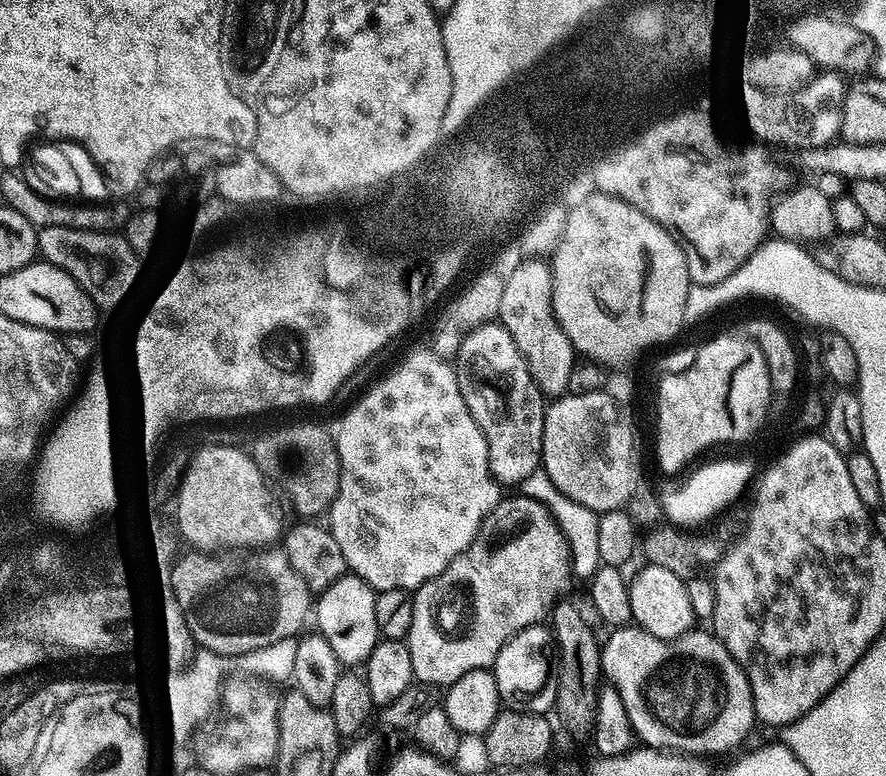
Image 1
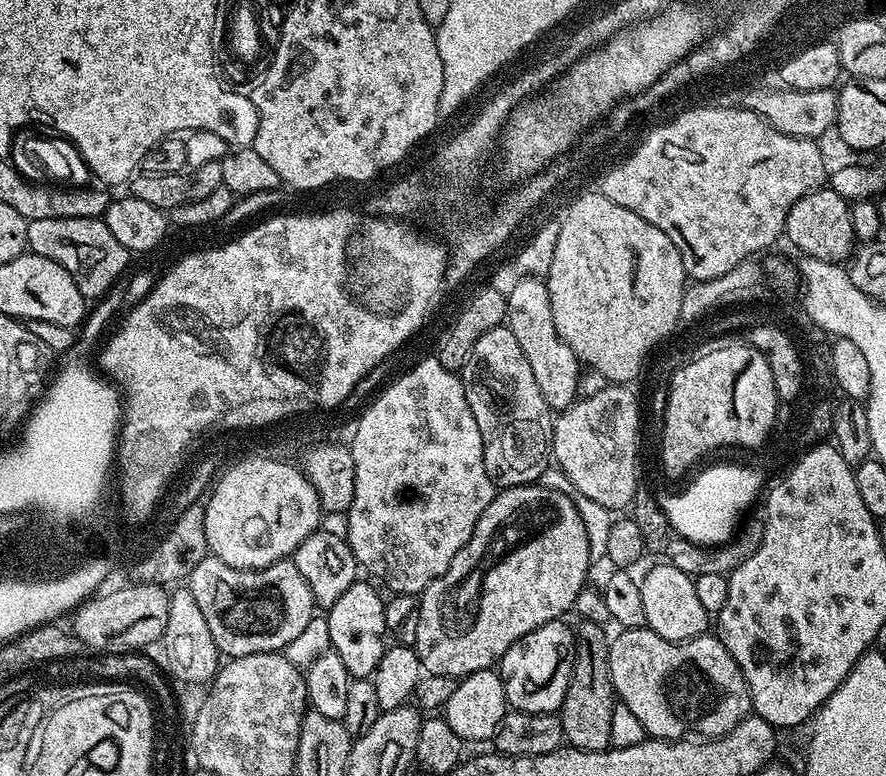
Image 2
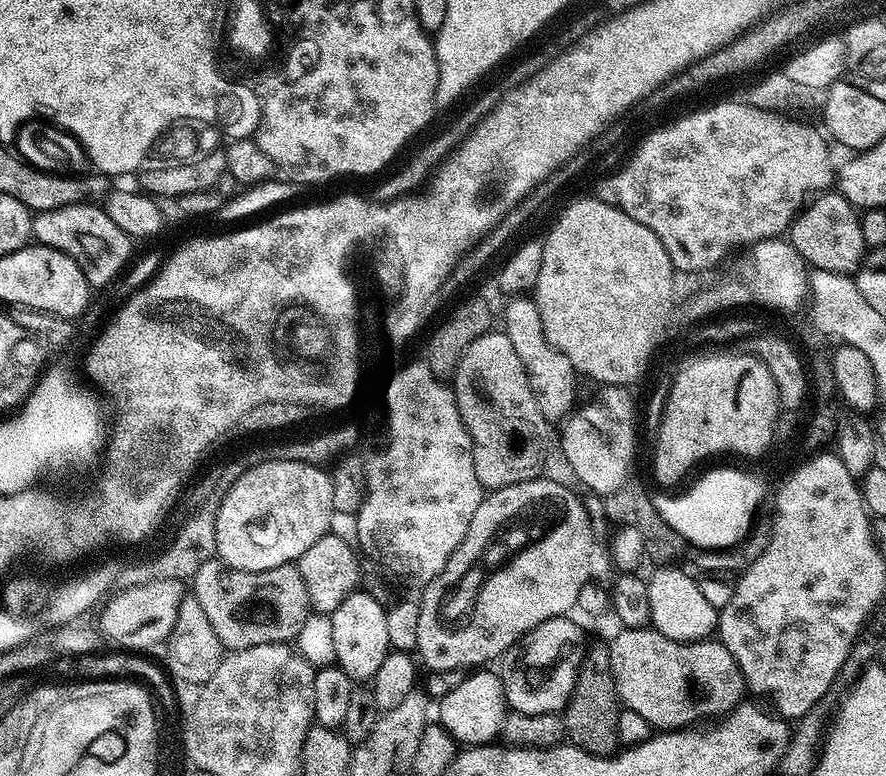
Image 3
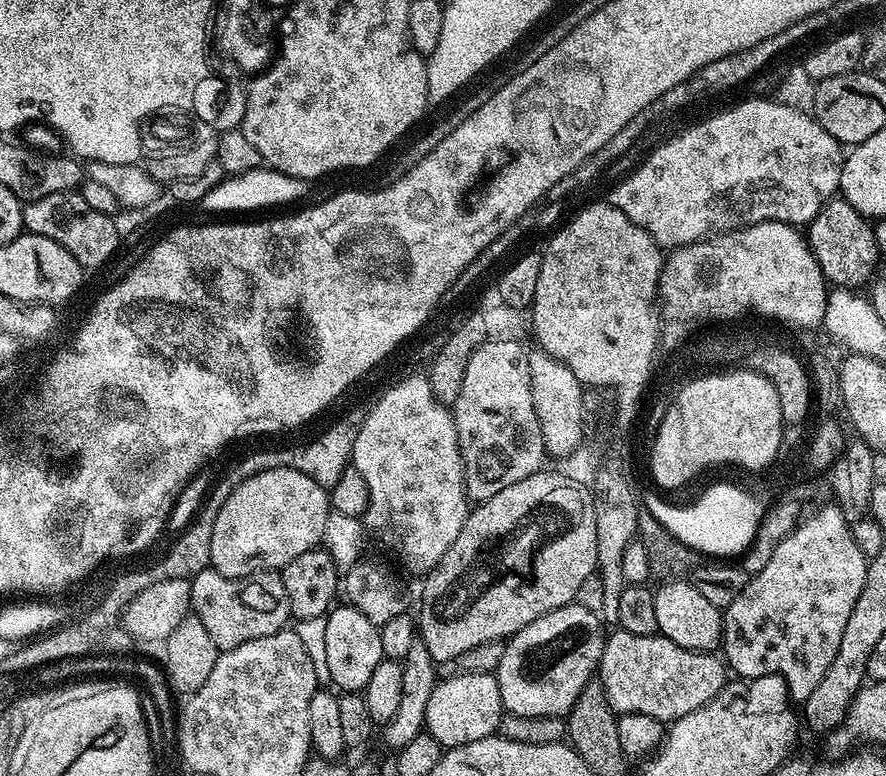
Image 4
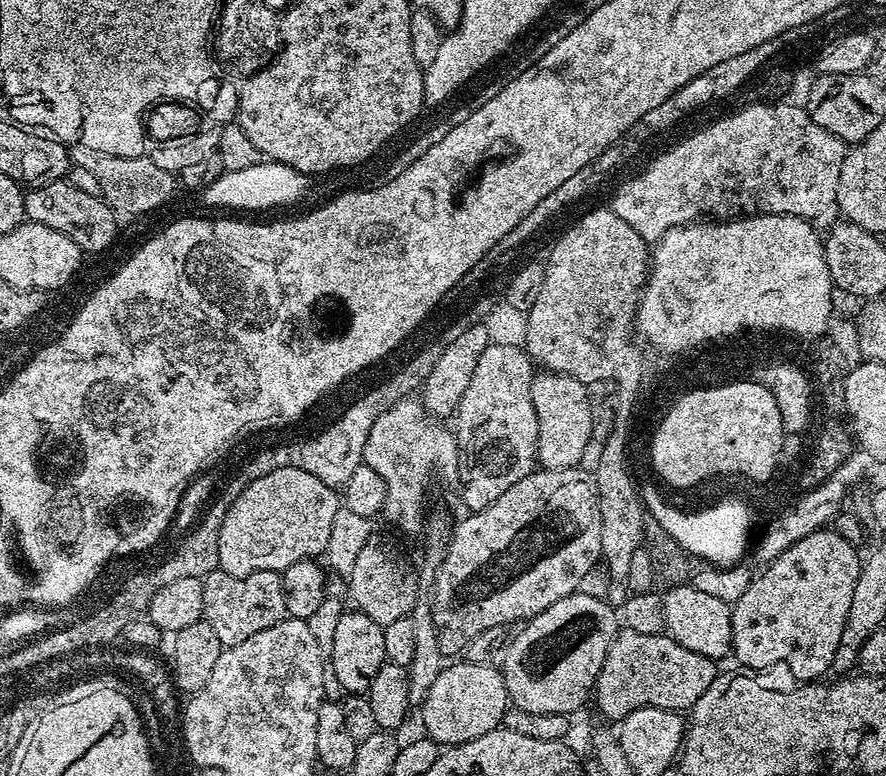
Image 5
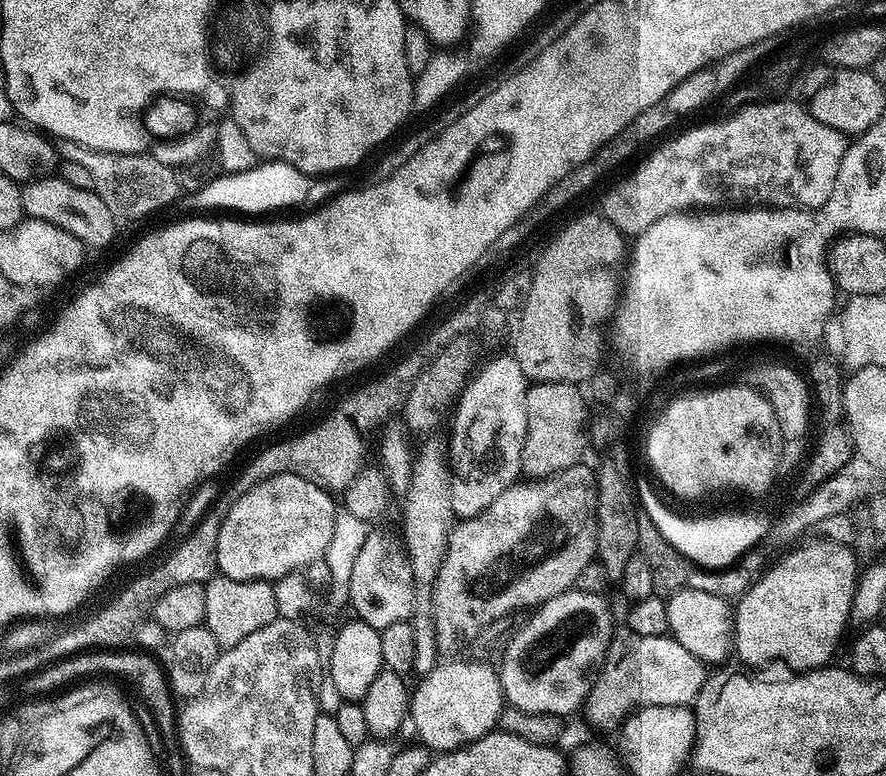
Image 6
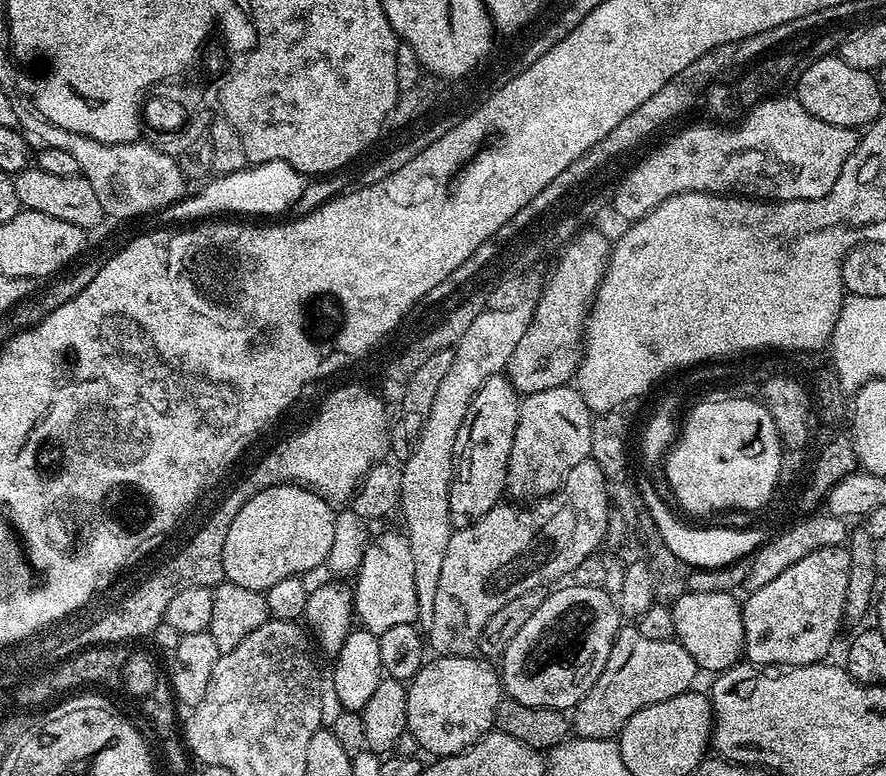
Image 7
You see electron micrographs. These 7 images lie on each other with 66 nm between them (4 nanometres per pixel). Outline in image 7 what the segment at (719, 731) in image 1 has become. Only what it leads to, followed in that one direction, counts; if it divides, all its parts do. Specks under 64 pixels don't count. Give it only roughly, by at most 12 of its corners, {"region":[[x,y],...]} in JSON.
{"region":[[621,627],[570,712],[581,740],[619,737],[638,710],[689,691],[675,639]]}

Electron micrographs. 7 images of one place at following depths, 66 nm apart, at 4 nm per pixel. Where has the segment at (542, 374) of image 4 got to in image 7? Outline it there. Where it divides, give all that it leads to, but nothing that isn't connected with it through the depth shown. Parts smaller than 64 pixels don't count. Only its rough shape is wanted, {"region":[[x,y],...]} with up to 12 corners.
{"region":[[575,386],[527,393],[504,479],[516,502],[591,457]]}

